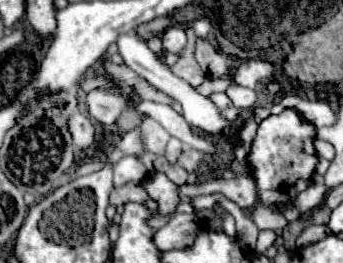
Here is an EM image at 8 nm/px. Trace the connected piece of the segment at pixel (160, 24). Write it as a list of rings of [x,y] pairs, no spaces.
[[[167,18],[153,20],[153,22],[143,24],[141,28],[137,28],[137,34],[139,34],[139,36],[147,36],[147,34],[161,34],[169,24],[171,24],[171,20],[167,20]]]

